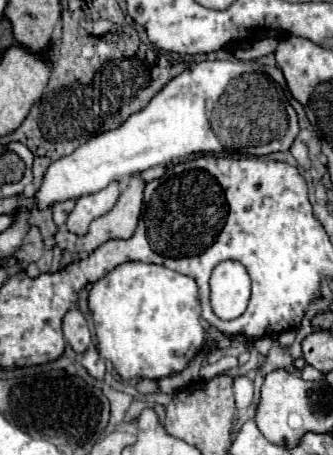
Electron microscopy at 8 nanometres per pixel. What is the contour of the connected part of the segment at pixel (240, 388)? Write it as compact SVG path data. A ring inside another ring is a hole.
M240 375L234 379L234 398L235 402L238 403L238 409L248 407L253 395L254 383L252 383L252 379L248 379L246 375ZM242 403L246 403L246 405L242 405Z

